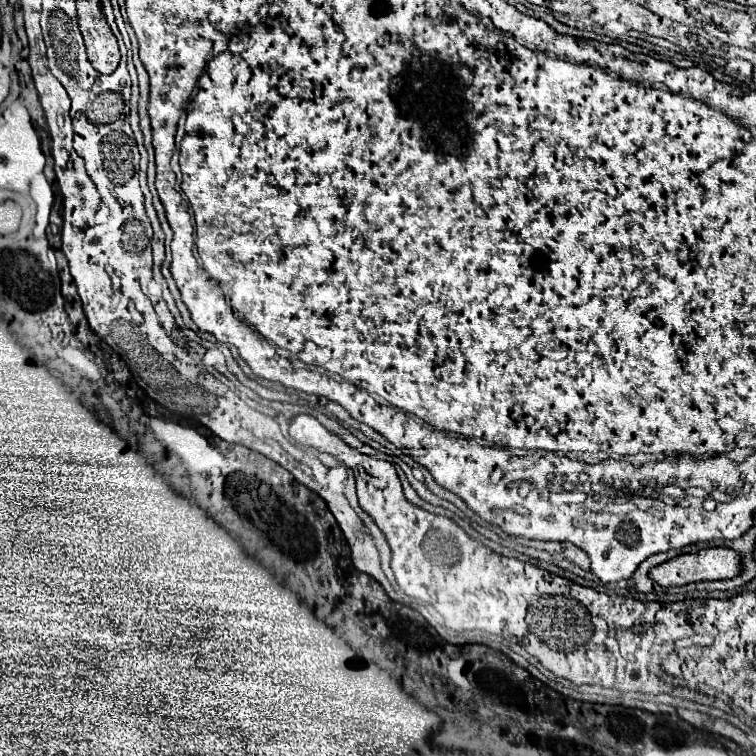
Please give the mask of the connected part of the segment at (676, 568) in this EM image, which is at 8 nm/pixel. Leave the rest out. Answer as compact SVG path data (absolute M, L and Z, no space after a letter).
M725 546L675 556L649 570L649 578L661 586L683 586L701 580L733 578L741 572L741 556Z

